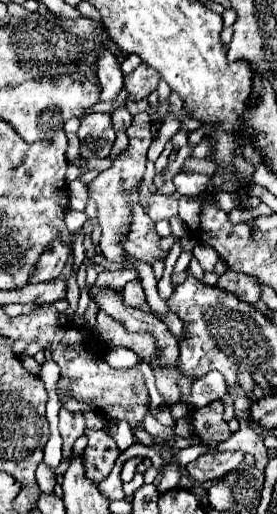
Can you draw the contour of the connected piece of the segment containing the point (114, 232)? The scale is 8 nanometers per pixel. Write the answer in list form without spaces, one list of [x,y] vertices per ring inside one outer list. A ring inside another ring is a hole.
[[[137,113],[133,117],[131,127],[125,131],[127,137],[129,137],[127,151],[113,161],[113,167],[111,169],[103,171],[95,181],[89,183],[89,195],[97,203],[97,219],[99,219],[101,231],[103,231],[103,237],[101,237],[101,243],[99,243],[101,253],[105,255],[107,261],[119,263],[121,269],[127,269],[127,271],[137,271],[137,267],[129,261],[127,251],[121,247],[121,241],[125,239],[125,235],[129,231],[131,209],[133,209],[133,201],[125,193],[129,193],[131,189],[135,189],[141,183],[141,179],[143,179],[145,163],[147,163],[147,149],[149,149],[151,139],[153,139],[149,129],[151,129],[151,117],[147,113]]]

